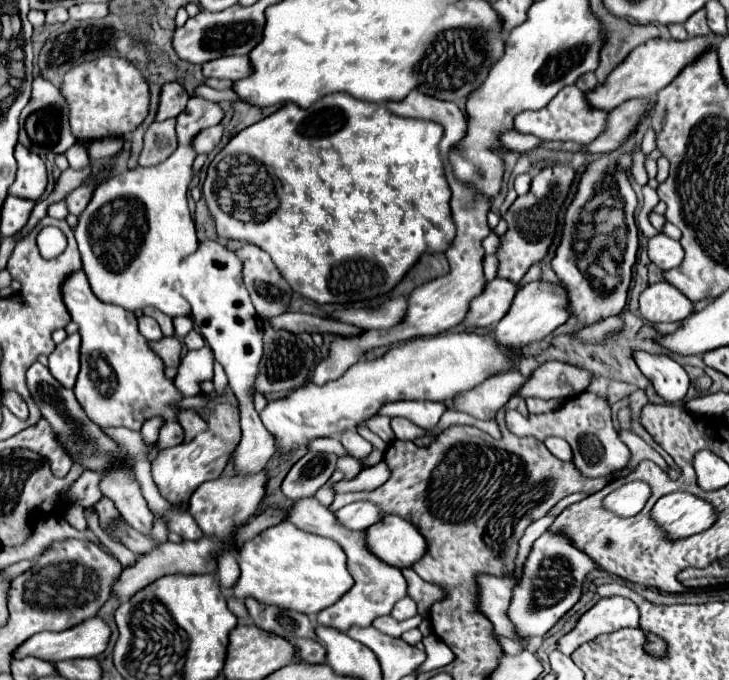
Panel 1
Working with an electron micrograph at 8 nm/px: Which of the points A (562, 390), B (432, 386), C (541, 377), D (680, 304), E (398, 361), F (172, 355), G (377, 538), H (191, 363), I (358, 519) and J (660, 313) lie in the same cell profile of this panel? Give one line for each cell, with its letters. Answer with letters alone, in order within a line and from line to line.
A C
B E
D J
F
G
H
I

